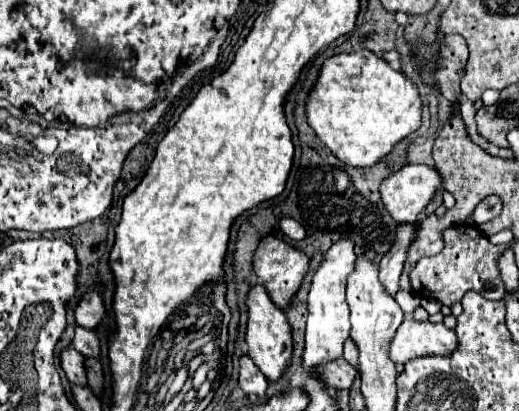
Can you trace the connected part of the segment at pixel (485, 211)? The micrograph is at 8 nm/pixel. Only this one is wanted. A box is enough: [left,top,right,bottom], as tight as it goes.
[473,196,503,224]

